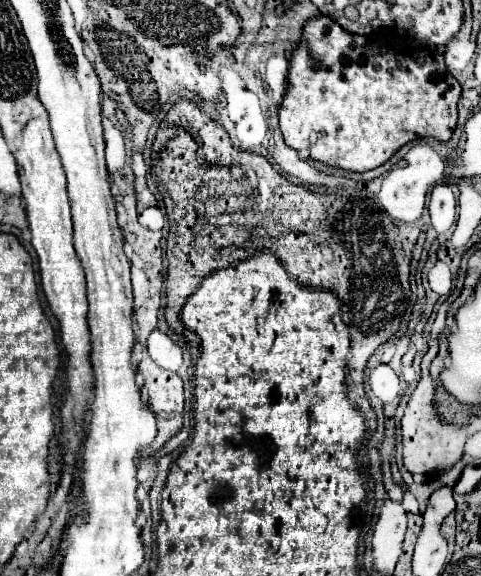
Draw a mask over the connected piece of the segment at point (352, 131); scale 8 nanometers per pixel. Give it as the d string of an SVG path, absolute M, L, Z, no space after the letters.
M322 16L322 18L314 18L308 20L304 26L304 34L302 34L302 44L294 50L292 58L290 58L290 76L288 76L288 90L284 96L284 102L280 106L280 130L284 136L284 142L294 148L294 150L306 150L310 152L310 158L328 166L336 166L348 172L368 172L372 168L378 168L380 164L384 164L386 160L390 160L404 144L416 140L416 138L436 138L438 142L446 144L452 138L452 132L456 128L456 104L460 100L462 88L458 84L458 80L448 72L446 64L444 64L444 54L436 48L428 48L416 42L408 42L404 38L394 38L394 36L382 36L382 34L370 34L370 36L360 36L360 34L350 34L346 30L342 30L342 26L338 26L338 22Z

